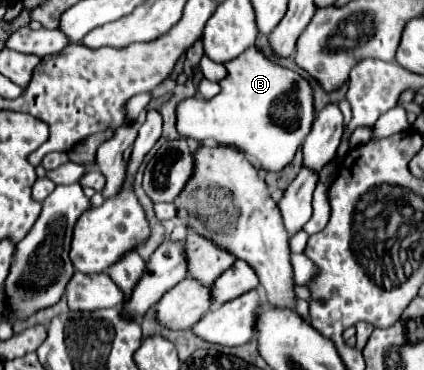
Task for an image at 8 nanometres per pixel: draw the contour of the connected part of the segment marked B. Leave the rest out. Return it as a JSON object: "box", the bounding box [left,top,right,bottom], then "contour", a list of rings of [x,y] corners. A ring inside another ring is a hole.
{"box":[176,47,314,171],"contour":[[[252,47],[250,51],[244,51],[238,59],[234,59],[234,63],[226,63],[228,69],[228,77],[220,81],[220,95],[216,95],[210,101],[204,99],[184,99],[176,113],[178,113],[178,123],[176,129],[180,135],[184,135],[186,139],[196,139],[196,141],[204,141],[204,139],[214,139],[218,143],[224,143],[228,147],[234,147],[238,151],[244,151],[248,157],[254,157],[252,161],[258,163],[266,169],[266,171],[280,171],[284,169],[296,149],[300,147],[300,143],[306,139],[306,135],[310,133],[310,127],[314,122],[314,106],[313,106],[313,88],[310,79],[300,77],[298,73],[290,71],[290,69],[282,69],[276,63],[272,63],[270,59],[266,59],[256,47]]]}

